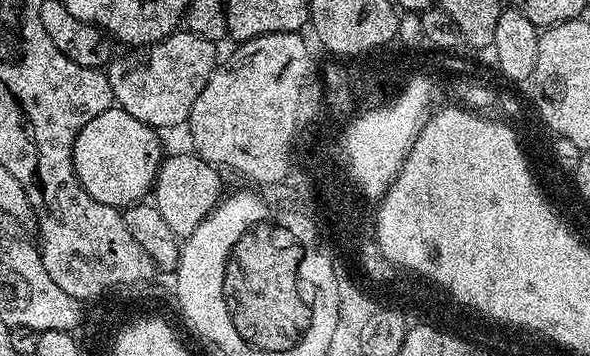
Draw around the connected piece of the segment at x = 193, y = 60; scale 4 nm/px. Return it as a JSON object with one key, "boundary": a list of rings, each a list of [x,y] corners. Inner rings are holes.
{"boundary":[[[185,30],[157,40],[145,49],[146,57],[139,64],[132,65],[126,73],[114,67],[109,69],[114,104],[155,130],[185,125],[190,118],[192,102],[200,98],[200,90],[204,90],[219,63],[220,55],[214,48],[217,48],[215,41],[205,40]]]}

